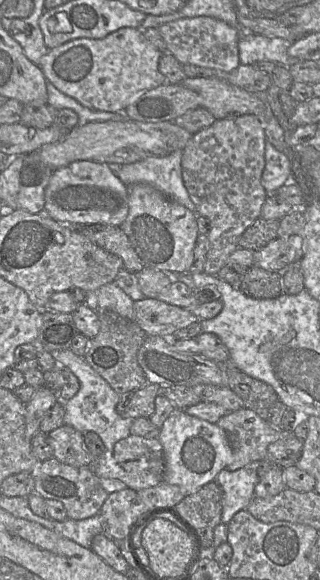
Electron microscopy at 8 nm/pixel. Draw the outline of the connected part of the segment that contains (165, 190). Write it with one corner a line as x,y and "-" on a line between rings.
178,149
162,157
149,157
131,164
108,165
126,186
148,184
168,199
197,213
183,182
182,155
183,150

